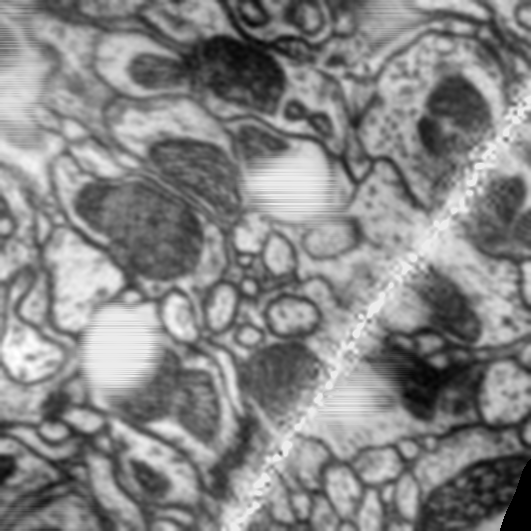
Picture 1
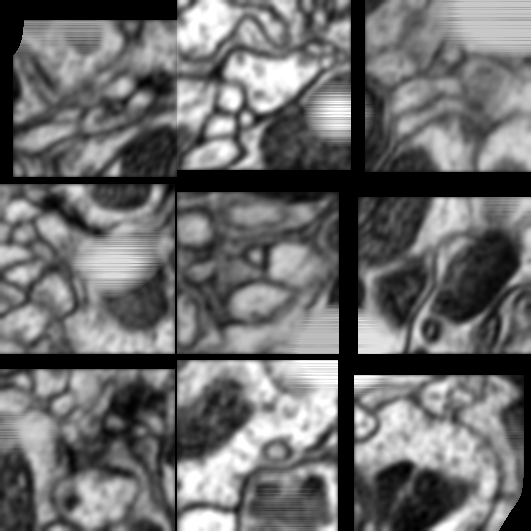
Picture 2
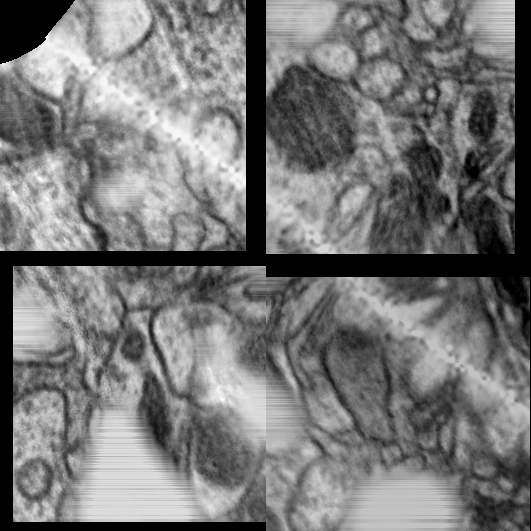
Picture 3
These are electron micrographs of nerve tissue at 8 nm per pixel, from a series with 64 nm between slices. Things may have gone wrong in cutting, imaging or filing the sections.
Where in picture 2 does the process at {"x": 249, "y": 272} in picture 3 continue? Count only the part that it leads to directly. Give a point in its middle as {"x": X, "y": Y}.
{"x": 255, "y": 300}

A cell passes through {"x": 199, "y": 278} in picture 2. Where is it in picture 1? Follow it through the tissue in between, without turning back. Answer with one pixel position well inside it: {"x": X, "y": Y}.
{"x": 248, "y": 286}

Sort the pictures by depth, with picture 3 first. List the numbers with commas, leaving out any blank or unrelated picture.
3, 1, 2

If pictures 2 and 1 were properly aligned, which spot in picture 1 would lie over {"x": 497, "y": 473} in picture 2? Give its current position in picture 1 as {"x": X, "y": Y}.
{"x": 426, "y": 33}

